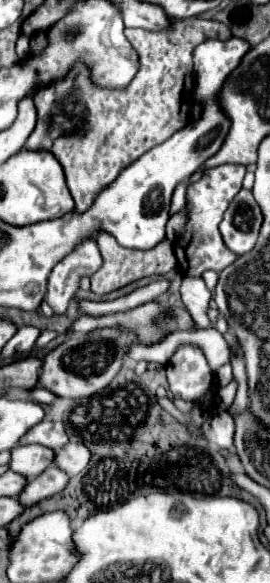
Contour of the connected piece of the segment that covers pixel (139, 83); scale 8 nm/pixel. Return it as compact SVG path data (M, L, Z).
M192 18L192 20L170 20L170 22L172 28L160 32L126 30L126 38L140 54L140 70L128 88L124 90L94 88L92 82L88 80L86 70L80 72L74 70L66 78L60 78L54 84L42 88L34 98L38 110L38 124L26 142L26 150L48 150L58 158L58 162L66 172L66 182L78 212L85 212L92 204L94 196L98 194L98 190L108 186L120 174L120 170L124 170L128 164L132 164L150 148L162 144L166 138L172 136L174 130L182 130L182 126L188 124L188 116L194 104L190 92L192 86L188 82L192 78L192 52L202 40L230 38L230 30L214 20L208 22Z

